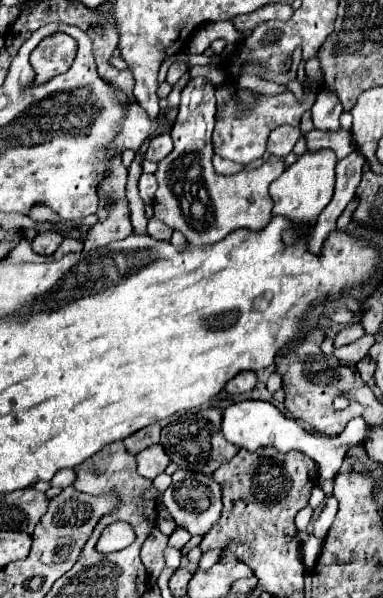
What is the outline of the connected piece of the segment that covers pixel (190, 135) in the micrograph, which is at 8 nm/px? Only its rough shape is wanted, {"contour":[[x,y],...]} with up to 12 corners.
{"contour":[[194,77],[154,217],[192,245],[270,221],[286,163],[218,175],[216,87]]}

